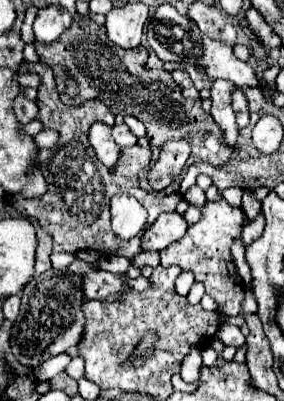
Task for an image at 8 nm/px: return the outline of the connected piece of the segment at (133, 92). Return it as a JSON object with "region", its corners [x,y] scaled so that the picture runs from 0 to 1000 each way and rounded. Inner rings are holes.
{"region":[[[268,42],[254,62],[218,82],[218,92],[176,112],[120,107],[141,137],[141,152],[183,167],[211,227],[211,247],[232,262],[282,262],[303,247],[352,247],[401,287],[472,287],[514,312],[514,342],[535,377],[535,401],[549,401],[563,357],[599,352],[606,327],[690,327],[704,312],[690,302],[697,287],[725,282],[697,252],[655,247],[592,177],[521,172],[521,122],[430,122],[380,102],[366,67],[338,62],[324,47]],[[261,192],[275,202],[275,237],[232,242],[232,202]]]}

